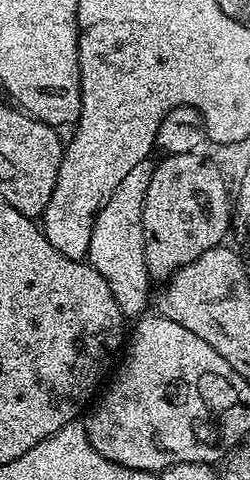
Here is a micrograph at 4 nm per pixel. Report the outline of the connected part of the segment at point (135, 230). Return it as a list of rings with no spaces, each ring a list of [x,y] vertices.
[[[145,158],[137,163],[123,180],[120,180],[120,185],[111,199],[97,214],[92,238],[89,240],[87,261],[108,281],[108,286],[113,292],[115,307],[126,318],[139,317],[148,308],[146,306],[152,280],[147,272],[144,256],[143,206],[155,165],[153,159]]]

